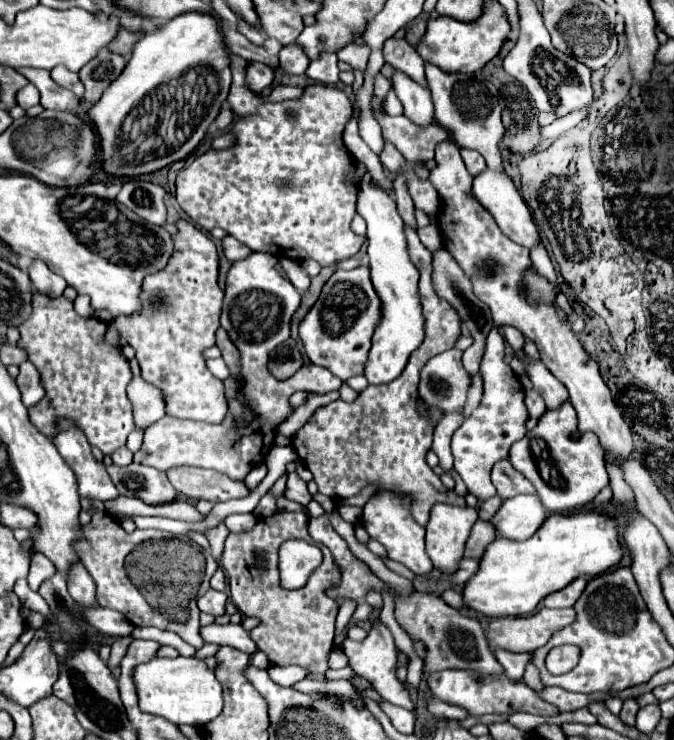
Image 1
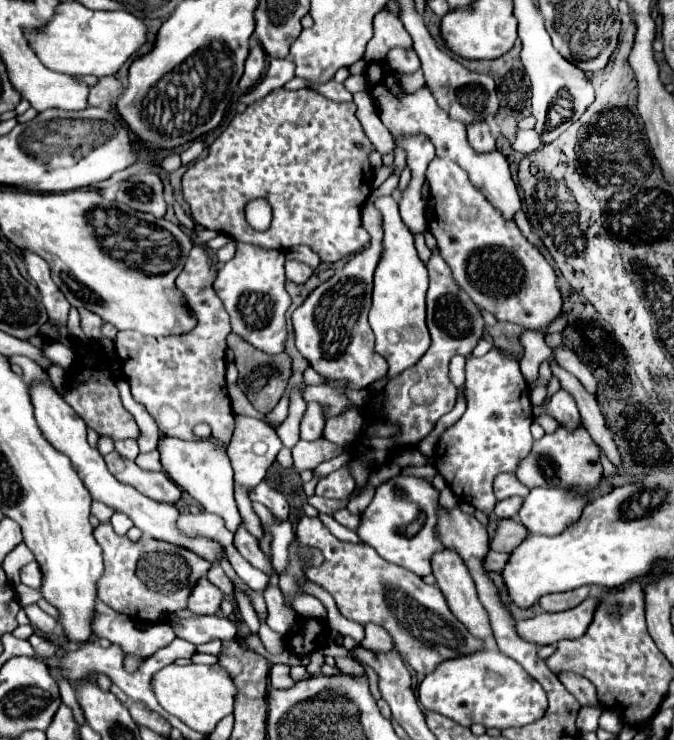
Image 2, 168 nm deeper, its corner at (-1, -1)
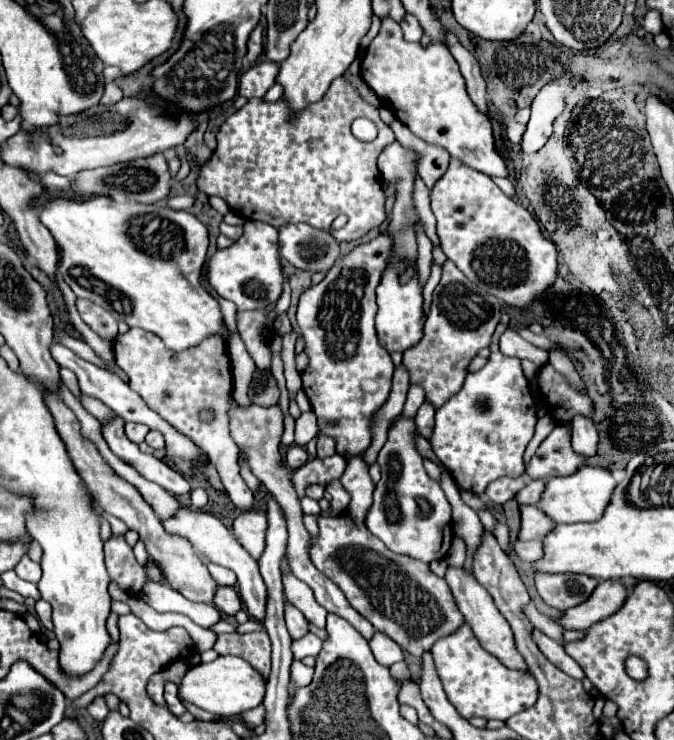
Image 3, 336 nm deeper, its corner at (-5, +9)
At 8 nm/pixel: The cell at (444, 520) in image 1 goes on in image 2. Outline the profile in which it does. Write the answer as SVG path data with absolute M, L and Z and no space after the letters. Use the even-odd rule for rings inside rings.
M444 548L442 552L436 552L436 554L432 556L432 570L434 570L436 584L438 584L438 588L442 590L444 598L446 598L450 610L456 614L456 618L458 618L462 624L466 624L466 628L468 628L474 636L478 636L478 638L482 638L482 640L490 638L490 636L492 636L492 628L490 628L490 622L488 622L488 614L486 614L484 606L482 606L480 600L478 600L476 586L474 586L474 580L472 580L472 576L470 576L470 570L466 568L466 564L462 564L462 558L458 556L458 552L454 552L452 548Z

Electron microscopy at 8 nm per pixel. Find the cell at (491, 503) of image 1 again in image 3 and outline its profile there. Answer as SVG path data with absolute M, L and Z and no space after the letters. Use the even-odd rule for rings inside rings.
M530 480L516 496L518 504L536 504L542 498L542 490L546 488L548 480Z

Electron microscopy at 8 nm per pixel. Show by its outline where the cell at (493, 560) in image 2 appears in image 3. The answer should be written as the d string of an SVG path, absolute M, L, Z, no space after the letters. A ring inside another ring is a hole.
M516 542L514 544L514 552L528 562L536 562L538 558L542 558L542 542Z

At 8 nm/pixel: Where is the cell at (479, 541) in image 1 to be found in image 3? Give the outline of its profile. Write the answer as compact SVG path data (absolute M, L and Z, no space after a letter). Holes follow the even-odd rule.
M520 506L520 512L522 512L522 528L518 538L522 540L542 540L548 534L548 530L556 526L552 518L542 514L542 510L538 510L536 506Z

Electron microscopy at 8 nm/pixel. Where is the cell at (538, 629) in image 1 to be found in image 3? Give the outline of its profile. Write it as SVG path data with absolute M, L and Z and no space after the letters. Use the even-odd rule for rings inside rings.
M604 580L592 596L562 614L560 624L572 630L588 630L592 624L610 618L626 602L626 586L622 580Z

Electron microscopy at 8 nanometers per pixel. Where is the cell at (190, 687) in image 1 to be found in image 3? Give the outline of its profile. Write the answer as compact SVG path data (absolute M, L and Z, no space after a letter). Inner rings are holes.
M218 656L210 664L192 666L186 672L180 686L180 696L184 700L192 702L202 710L208 710L226 718L236 718L242 712L260 706L264 700L264 694L266 694L266 678L262 678L262 674L258 674L258 670L250 666L250 662L238 656Z

